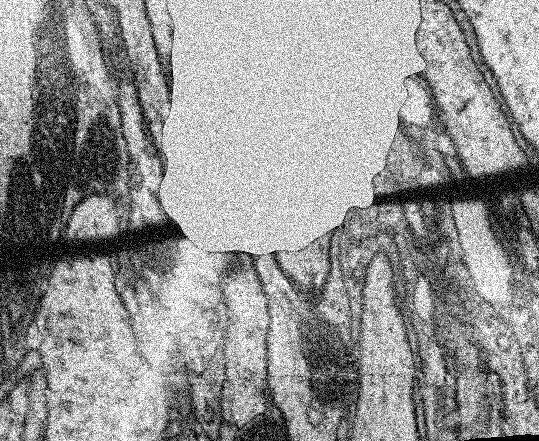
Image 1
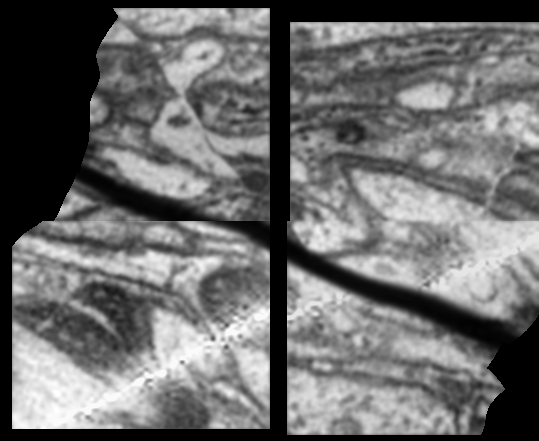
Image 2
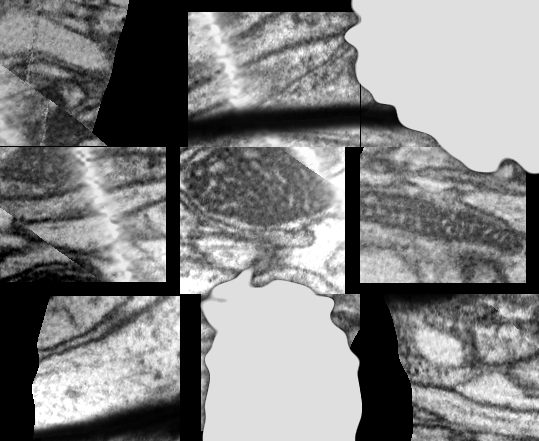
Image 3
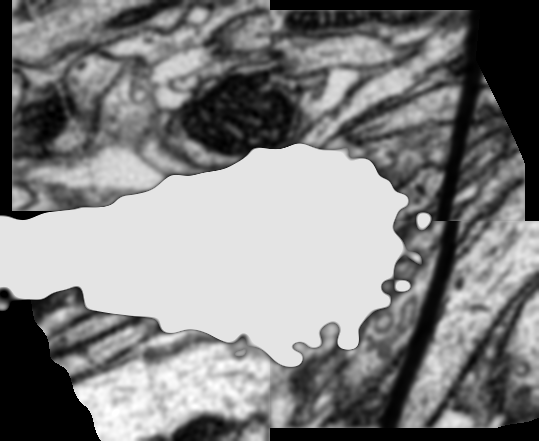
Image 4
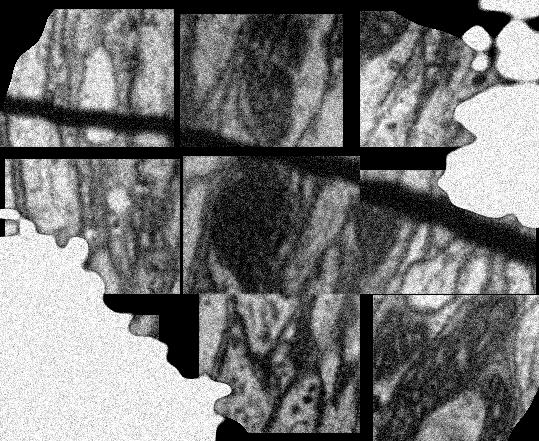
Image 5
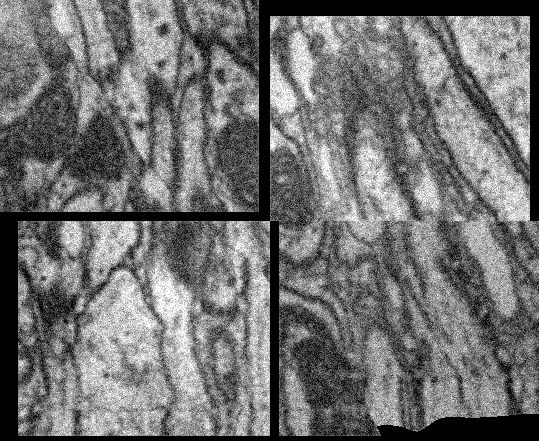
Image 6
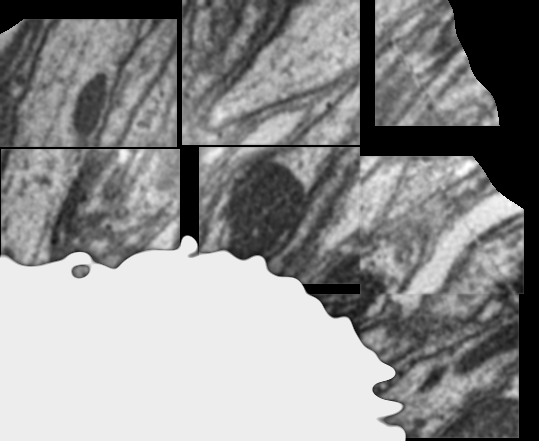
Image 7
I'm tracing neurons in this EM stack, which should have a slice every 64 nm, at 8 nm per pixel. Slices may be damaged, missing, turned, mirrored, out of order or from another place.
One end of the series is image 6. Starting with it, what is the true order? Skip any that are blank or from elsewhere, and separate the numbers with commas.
6, 5, 1, 2, 7, 3, 4

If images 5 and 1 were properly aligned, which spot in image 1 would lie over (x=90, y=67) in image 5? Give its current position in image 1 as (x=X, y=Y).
(x=515, y=295)

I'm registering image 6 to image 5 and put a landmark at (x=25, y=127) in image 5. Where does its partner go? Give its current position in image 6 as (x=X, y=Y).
(x=514, y=193)

